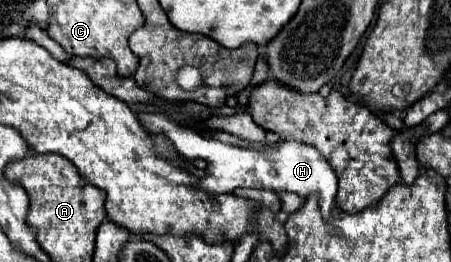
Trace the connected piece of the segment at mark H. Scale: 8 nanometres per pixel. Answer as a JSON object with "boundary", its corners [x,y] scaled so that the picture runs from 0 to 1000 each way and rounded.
{"boundary":[[[310,427],[304,435],[306,454],[324,492],[337,508],[366,511],[392,565],[392,580],[415,611],[432,611],[432,603],[450,603],[459,611],[459,664],[455,679],[441,695],[441,718],[468,733],[468,740],[503,740],[517,733],[521,718],[596,718],[596,725],[632,725],[632,733],[654,733],[663,748],[685,748],[694,733],[707,740],[707,794],[721,840],[734,832],[734,802],[738,802],[738,771],[743,771],[743,740],[747,740],[747,672],[743,649],[716,618],[716,603],[707,603],[707,580],[694,557],[681,550],[663,550],[650,534],[623,534],[619,557],[610,565],[579,565],[570,573],[548,573],[548,565],[521,565],[512,550],[486,542],[472,527],[455,527],[437,500],[417,481],[401,481],[390,473],[379,450],[339,431]]]}

